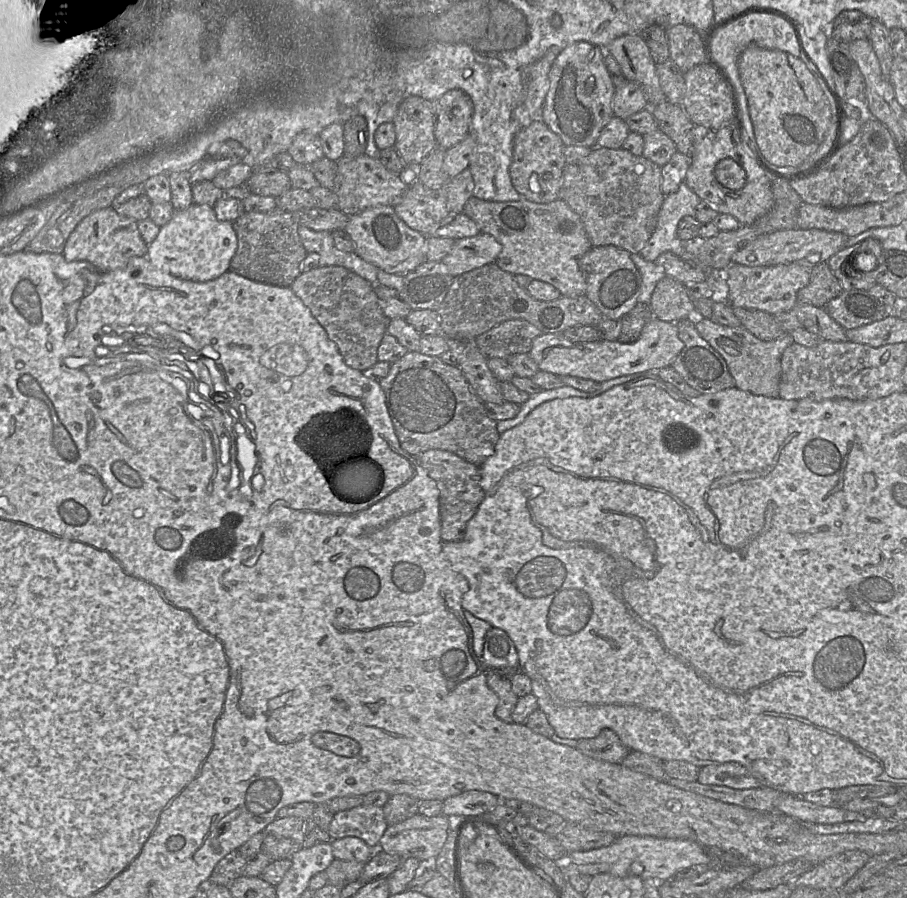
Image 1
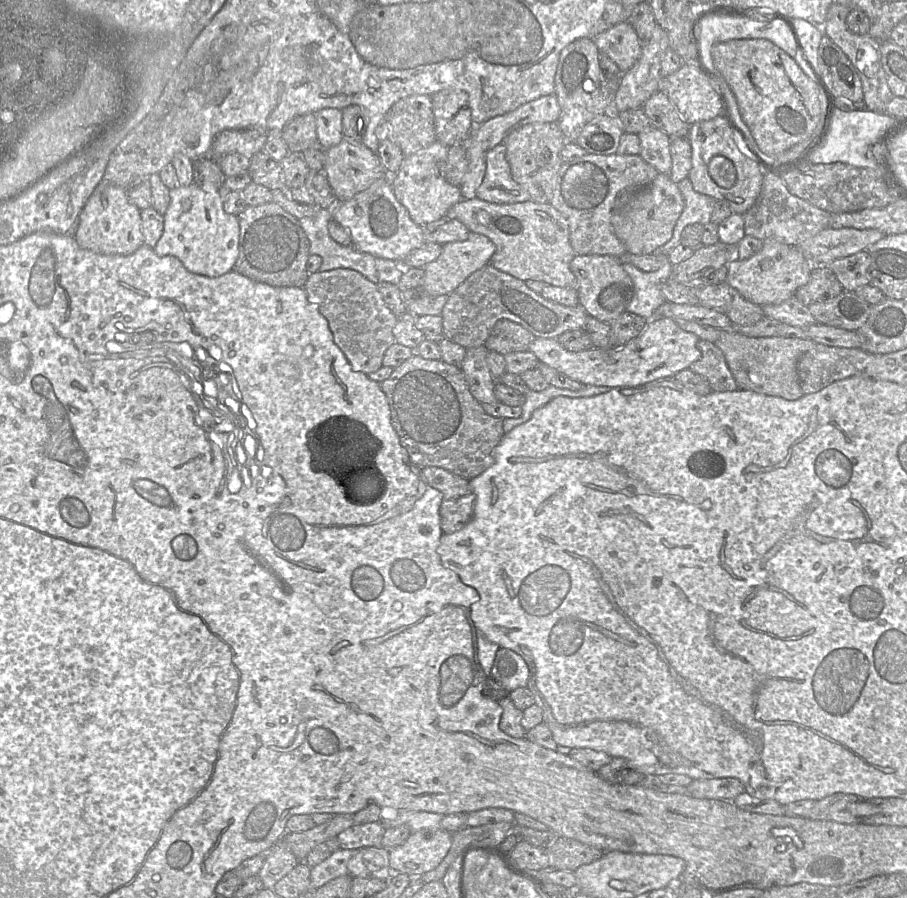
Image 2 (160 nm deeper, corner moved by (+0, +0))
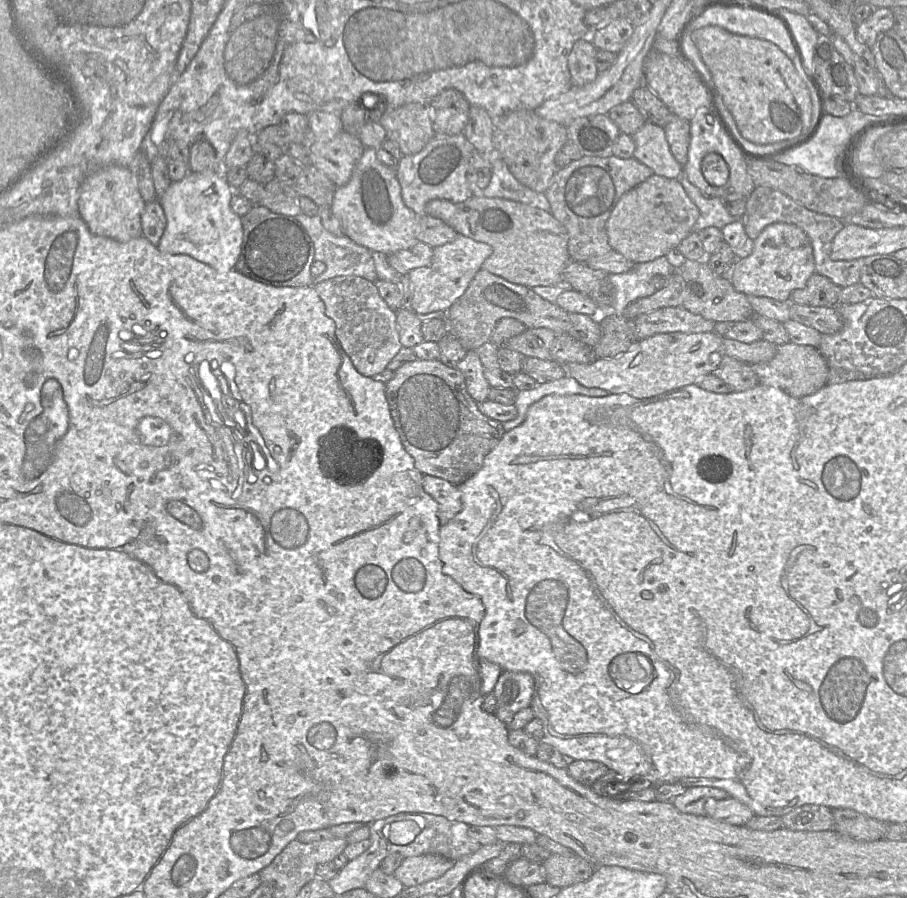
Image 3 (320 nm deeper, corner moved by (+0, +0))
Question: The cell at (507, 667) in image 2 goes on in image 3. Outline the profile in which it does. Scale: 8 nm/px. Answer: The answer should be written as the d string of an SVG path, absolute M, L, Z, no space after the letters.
M502 671L492 691L497 699L496 717L507 725L517 712L530 706L533 687L529 673Z

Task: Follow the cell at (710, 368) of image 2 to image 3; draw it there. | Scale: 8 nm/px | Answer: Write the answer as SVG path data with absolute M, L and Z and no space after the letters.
M723 355L719 366L712 374L730 385L735 392L749 390L759 385L759 379L752 367L729 355Z

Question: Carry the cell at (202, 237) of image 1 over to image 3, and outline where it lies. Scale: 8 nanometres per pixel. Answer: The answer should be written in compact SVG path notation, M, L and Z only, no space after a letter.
M221 167L223 174L220 174L218 171L216 172L202 172L202 173L194 173L194 172L188 172L187 175L181 179L178 182L172 182L170 186L167 188L165 193L158 198L160 201L160 204L163 208L164 215L166 217L166 227L164 229L164 232L161 236L159 244L156 246L157 249L163 253L171 254L171 255L186 255L189 256L196 261L203 263L213 269L215 269L218 272L228 272L234 270L235 264L237 262L238 256L241 251L241 245L243 241L243 228L242 228L242 222L241 217L239 217L237 214L235 214L231 208L230 208L230 200L235 192L228 183L225 180L224 177L224 170L223 167Z

